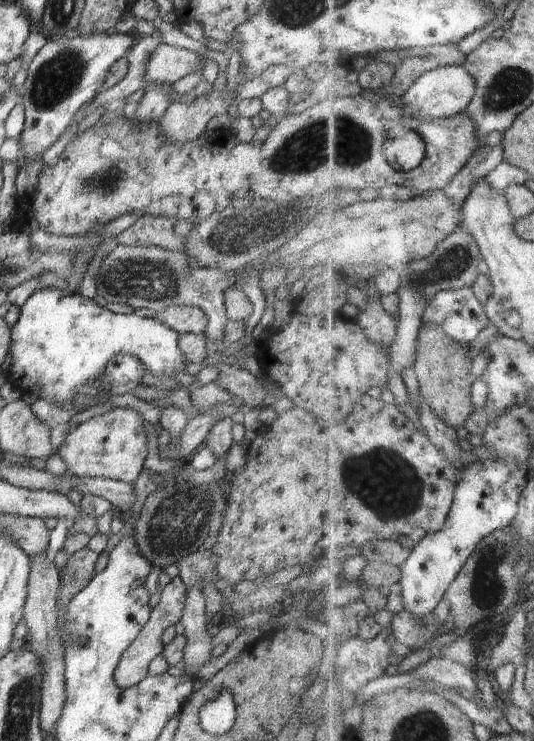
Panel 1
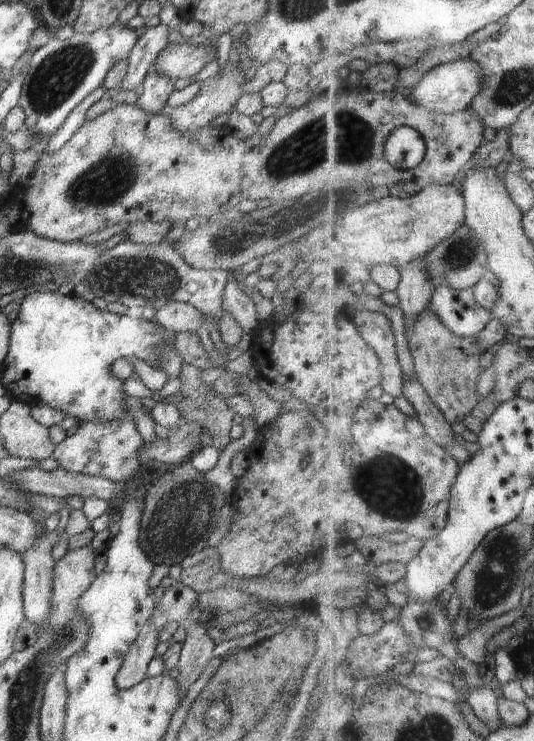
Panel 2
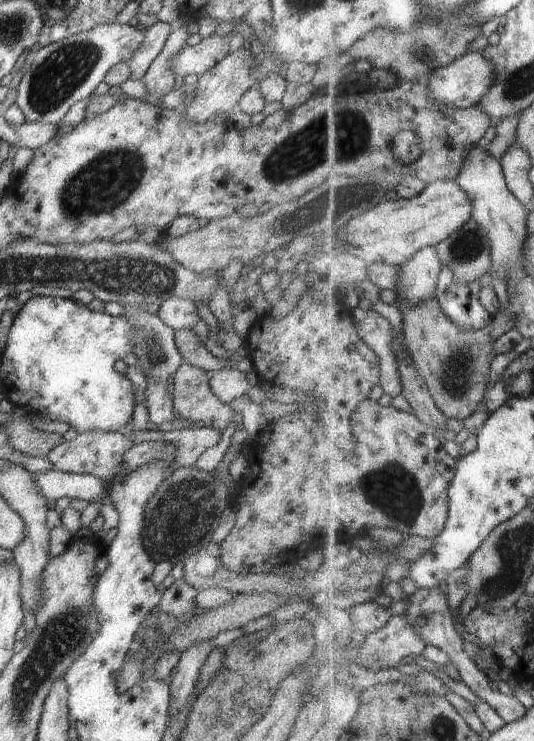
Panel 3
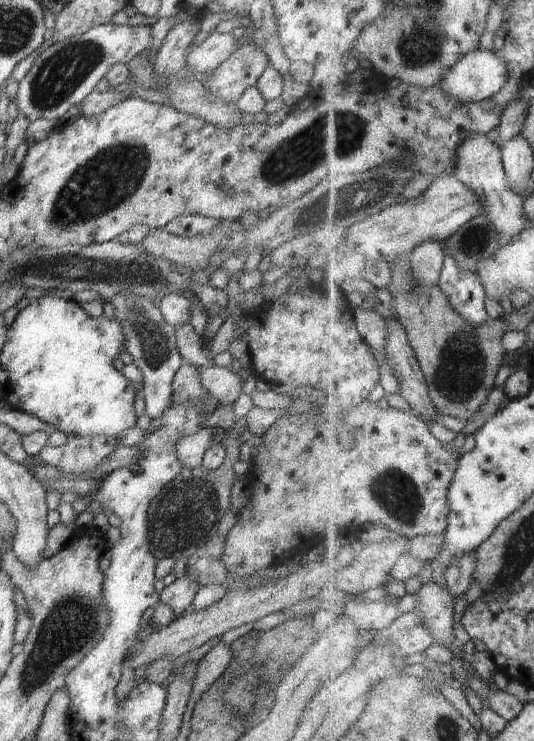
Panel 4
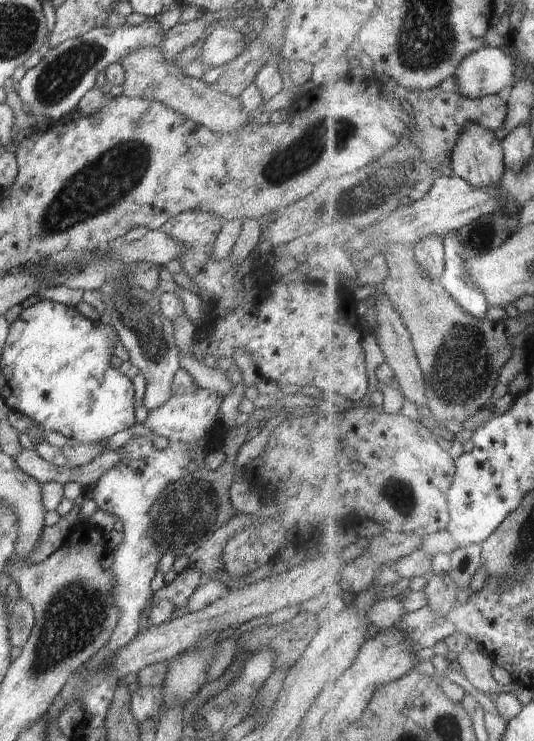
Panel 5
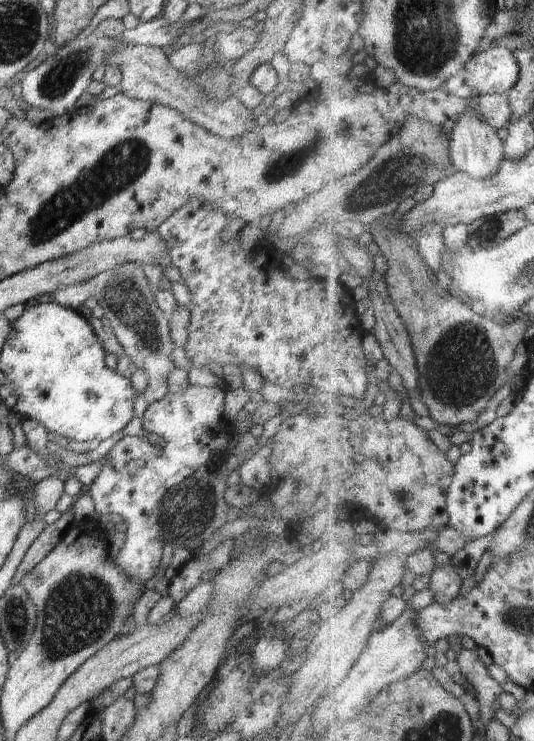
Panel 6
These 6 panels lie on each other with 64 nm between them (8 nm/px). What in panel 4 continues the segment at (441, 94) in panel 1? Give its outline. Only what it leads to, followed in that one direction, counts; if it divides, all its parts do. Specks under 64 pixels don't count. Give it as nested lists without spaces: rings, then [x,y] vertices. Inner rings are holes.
[[[478,49],[468,53],[454,69],[444,76],[440,82],[440,88],[444,88],[448,94],[459,98],[459,101],[471,103],[484,103],[492,100],[510,81],[511,68],[507,65],[500,52],[494,50]]]

